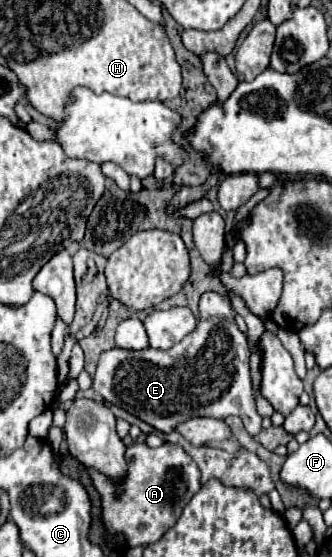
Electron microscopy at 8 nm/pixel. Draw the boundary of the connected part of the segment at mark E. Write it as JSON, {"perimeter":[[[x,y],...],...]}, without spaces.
{"perimeter":[[[204,292],[200,296],[196,330],[172,348],[144,348],[138,352],[112,348],[102,352],[92,388],[106,402],[128,410],[166,434],[176,428],[176,422],[192,416],[240,416],[250,436],[260,432],[262,418],[254,402],[248,338],[244,338],[234,322],[230,300],[218,292]]]}

